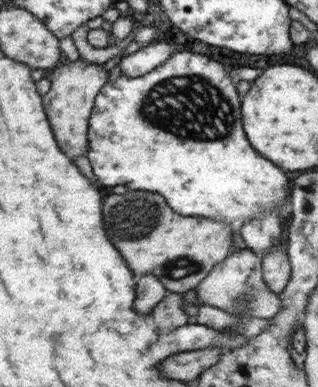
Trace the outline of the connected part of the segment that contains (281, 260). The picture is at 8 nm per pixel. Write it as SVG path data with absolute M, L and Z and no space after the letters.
M273 247L262 256L260 269L267 288L276 295L281 293L290 278L290 261L281 247Z

